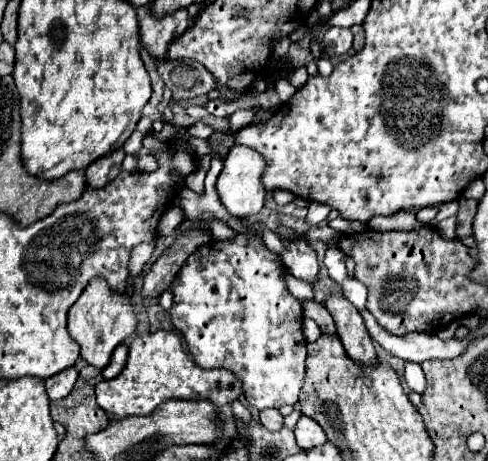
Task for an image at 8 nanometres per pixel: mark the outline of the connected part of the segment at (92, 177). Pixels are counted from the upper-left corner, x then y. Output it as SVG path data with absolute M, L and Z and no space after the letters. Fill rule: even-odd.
M119 147L117 151L111 151L109 155L105 157L99 157L97 161L93 161L87 169L85 169L85 175L87 175L87 183L93 185L93 187L103 187L107 185L109 181L113 181L119 171L121 171L121 163L125 159L125 151L123 147Z

